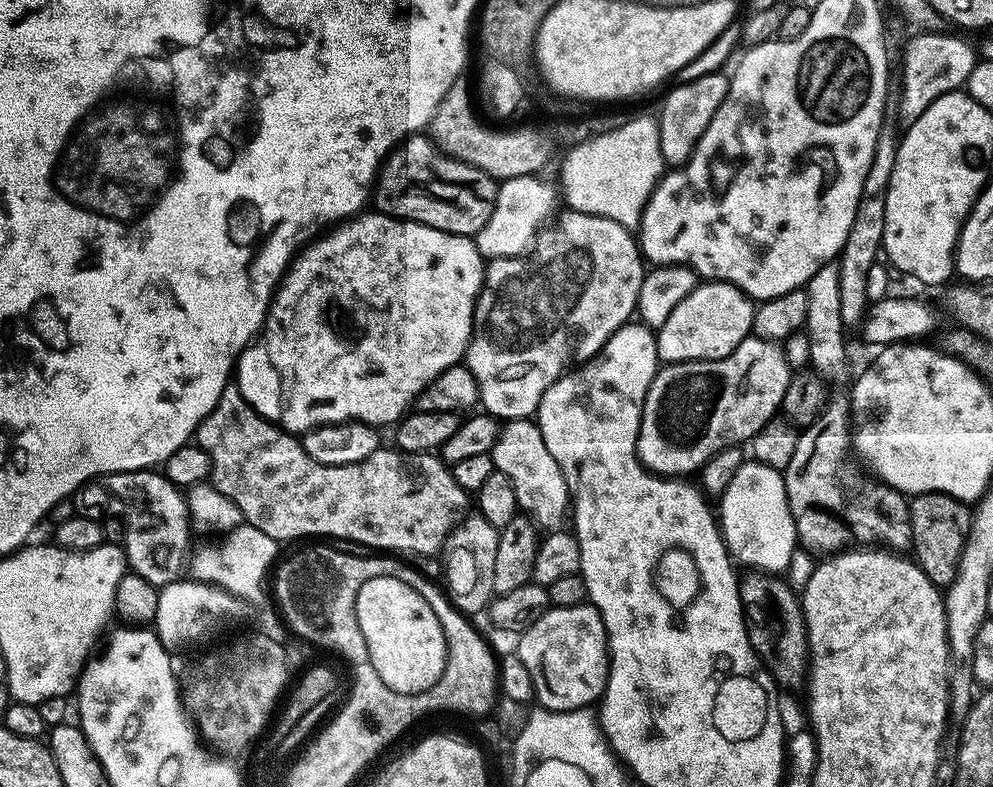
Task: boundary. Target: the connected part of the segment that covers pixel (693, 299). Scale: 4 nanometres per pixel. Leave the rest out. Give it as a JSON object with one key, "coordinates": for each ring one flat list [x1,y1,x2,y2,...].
{"coordinates":[[710,280,707,282,697,283,694,290,690,290,690,294,686,294,686,298,682,298,682,302,678,302,678,306,674,306,674,310,670,313,670,318,666,318,666,322,662,322,662,326,656,332,656,354,664,364,677,364,678,362,694,362,695,360,721,360,728,355,745,340,752,331,752,323,754,322,754,314,756,313,756,304,742,290,738,290,732,284,727,284,721,280]]}

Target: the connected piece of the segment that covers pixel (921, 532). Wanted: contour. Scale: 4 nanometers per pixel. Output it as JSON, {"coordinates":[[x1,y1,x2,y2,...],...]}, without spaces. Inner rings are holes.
{"coordinates":[[924,492,921,496,911,497,910,526,914,559,928,575,930,582,934,582,941,590,947,589,958,574,962,552,970,534,972,514,973,509,965,501,941,492]]}

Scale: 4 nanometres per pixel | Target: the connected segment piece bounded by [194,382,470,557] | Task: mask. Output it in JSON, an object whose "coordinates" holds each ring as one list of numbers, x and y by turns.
{"coordinates":[[232,382,227,384,222,390,222,398,218,398,218,406,214,406,214,410,210,410,210,414,206,414,204,421,196,428,194,440,199,448,206,450,206,454,212,463,210,483,219,492,226,494,226,498,230,498,230,502,234,502,234,506,238,506,238,510,242,513,246,523,251,528,262,530,262,534,270,534,270,538,274,538,277,542,300,540,303,536,316,536,312,538,328,538,324,536,333,536,336,540,353,540,356,544,365,544,368,547,365,549,379,550,384,554,409,554,417,552,427,557,435,557,443,549,453,527,459,524,470,512,469,493,464,492,462,486,458,486,458,482,454,482,454,474,451,467,439,455,431,452,401,452,392,446,389,446,389,448,381,446,374,450,374,454,370,454,370,458,366,458,360,464,326,466,322,462,314,462,314,458,310,458,310,454,306,454,303,443,293,433,284,431,279,424,274,424,267,420,266,417,262,417,256,413,247,404,246,398,239,392,235,383]]}

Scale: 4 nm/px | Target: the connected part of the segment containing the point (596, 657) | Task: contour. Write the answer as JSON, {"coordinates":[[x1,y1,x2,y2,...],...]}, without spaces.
{"coordinates":[[585,602,565,608,549,607,538,622,519,633,518,640,520,645,514,648,514,652,532,675,532,691,539,707,551,712,569,712,595,705,603,697,604,688,608,685,608,635,602,614,593,604]]}

